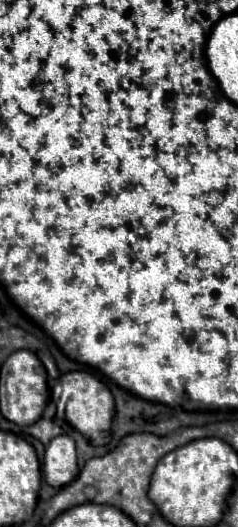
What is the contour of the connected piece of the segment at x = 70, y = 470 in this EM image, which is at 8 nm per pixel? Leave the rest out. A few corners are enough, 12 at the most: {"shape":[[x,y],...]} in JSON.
{"shape":[[55,437],[45,451],[45,481],[65,487],[77,475],[75,441]]}

